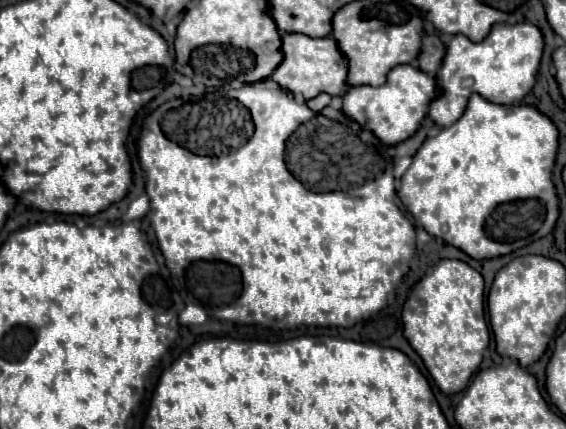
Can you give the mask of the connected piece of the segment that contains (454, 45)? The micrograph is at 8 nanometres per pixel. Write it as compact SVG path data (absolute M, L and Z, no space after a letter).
M494 24L492 32L482 42L472 42L464 34L454 34L448 42L444 64L436 76L438 86L444 90L428 110L428 116L440 124L454 124L466 110L468 98L472 92L478 92L490 102L496 104L514 104L520 102L534 86L536 72L544 52L544 36L538 26L524 24Z

